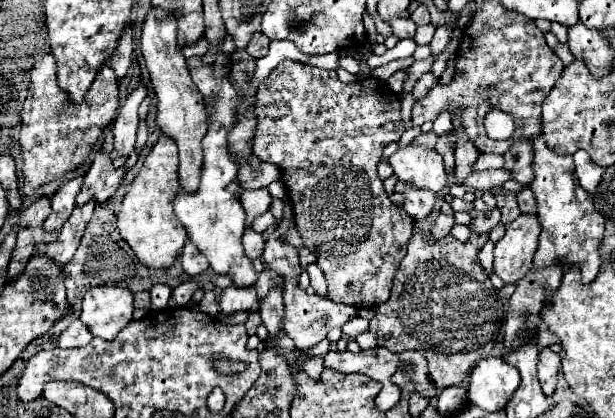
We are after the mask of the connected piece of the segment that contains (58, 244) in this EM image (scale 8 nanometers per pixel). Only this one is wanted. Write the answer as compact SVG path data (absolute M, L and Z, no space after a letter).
M89 199L83 207L75 207L71 211L69 219L63 223L63 227L61 227L61 231L57 235L57 241L37 245L37 249L33 253L45 253L47 257L53 257L59 265L65 265L73 257L75 249L79 247L79 239L81 239L81 235L85 231L85 225L91 219L93 207L95 207L93 199Z

